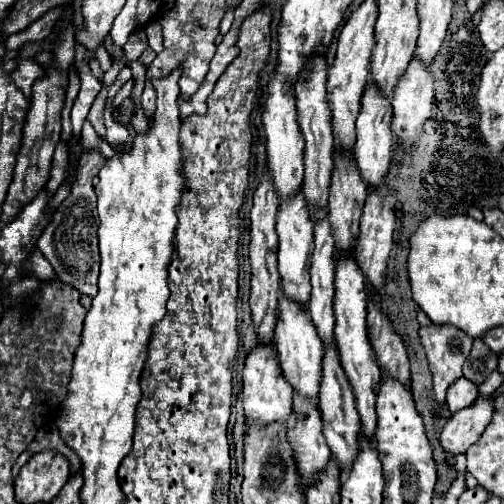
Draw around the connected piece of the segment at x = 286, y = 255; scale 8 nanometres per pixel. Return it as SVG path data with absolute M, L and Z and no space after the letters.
M296 196L292 204L284 204L284 208L278 208L276 216L276 232L278 232L278 272L282 278L282 292L288 300L300 304L302 308L310 300L310 254L314 248L314 236L312 236L312 220L308 220L308 208L304 208L304 196Z

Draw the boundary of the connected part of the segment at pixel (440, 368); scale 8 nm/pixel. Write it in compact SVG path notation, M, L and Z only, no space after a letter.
M448 324L420 326L420 342L434 376L434 394L442 404L448 386L462 376L462 364L472 348L472 338Z

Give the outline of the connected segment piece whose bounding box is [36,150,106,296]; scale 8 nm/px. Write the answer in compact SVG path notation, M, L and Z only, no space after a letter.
M98 150L84 152L80 156L80 168L78 168L78 180L74 182L72 194L56 208L52 214L52 222L40 236L40 242L36 244L38 250L44 254L44 258L54 266L60 280L66 284L72 284L76 290L88 296L96 296L98 288L98 270L100 270L100 252L98 252L98 210L96 210L96 192L92 186L92 178L98 174L98 170L104 164L104 156Z

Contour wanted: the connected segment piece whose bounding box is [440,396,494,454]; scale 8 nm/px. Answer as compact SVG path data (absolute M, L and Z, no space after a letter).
M478 396L478 400L472 406L452 414L452 418L446 422L440 434L444 450L450 454L466 452L480 438L492 414L494 414L494 396Z

